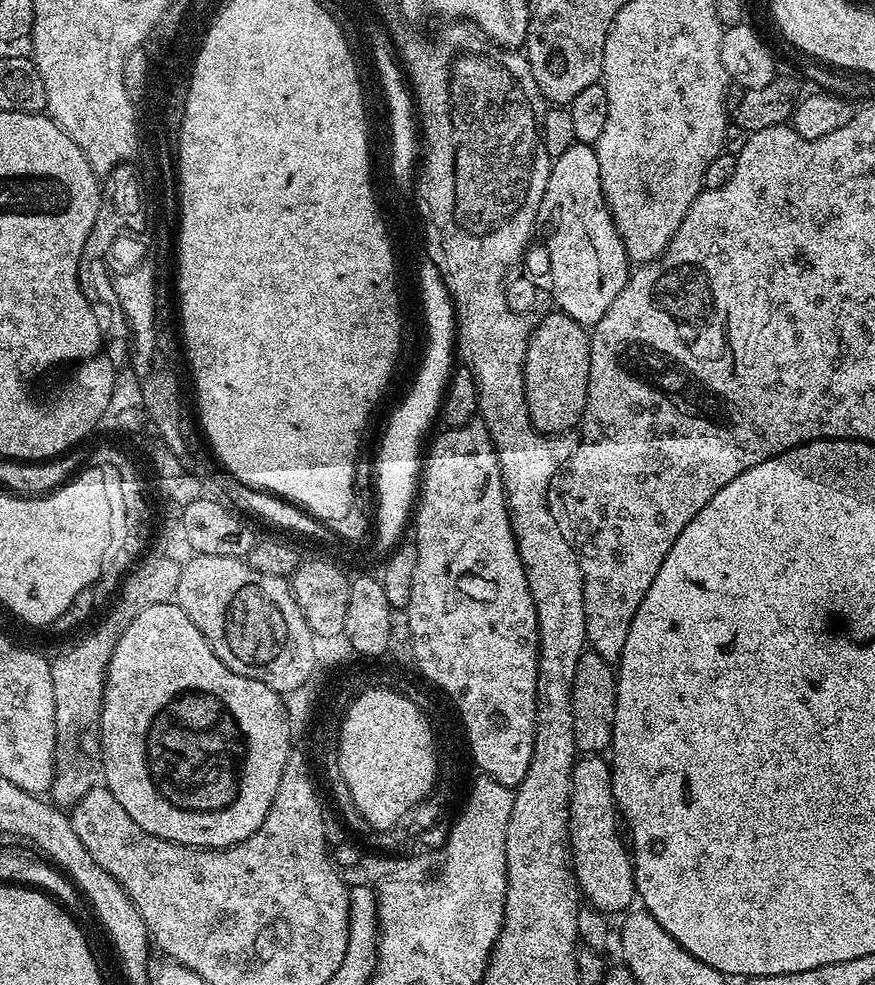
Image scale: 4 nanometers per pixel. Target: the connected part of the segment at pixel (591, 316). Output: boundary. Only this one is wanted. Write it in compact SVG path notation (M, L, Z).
M574 143L566 154L553 159L546 194L542 194L536 219L543 228L545 224L544 232L548 235L547 275L555 307L574 318L574 322L595 326L602 314L610 310L610 302L618 298L622 286L626 286L630 261L604 202L600 167L593 145Z

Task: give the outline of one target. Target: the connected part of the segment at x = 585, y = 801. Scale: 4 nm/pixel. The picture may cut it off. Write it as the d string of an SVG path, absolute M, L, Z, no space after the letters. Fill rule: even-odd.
M584 754L572 766L572 793L568 795L568 843L575 887L579 895L584 896L591 907L599 912L613 914L623 913L631 900L636 896L636 877L632 871L632 857L629 849L620 841L618 824L618 809L616 800L612 797L612 769L609 761L600 754Z

